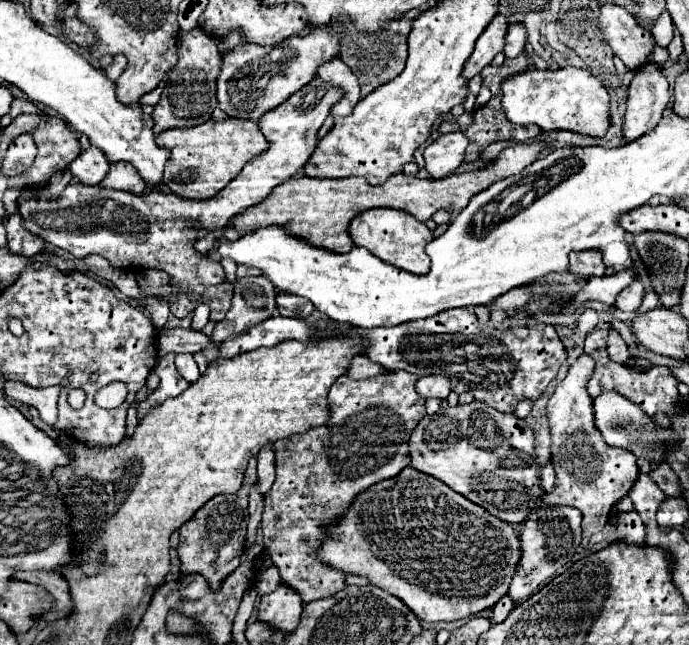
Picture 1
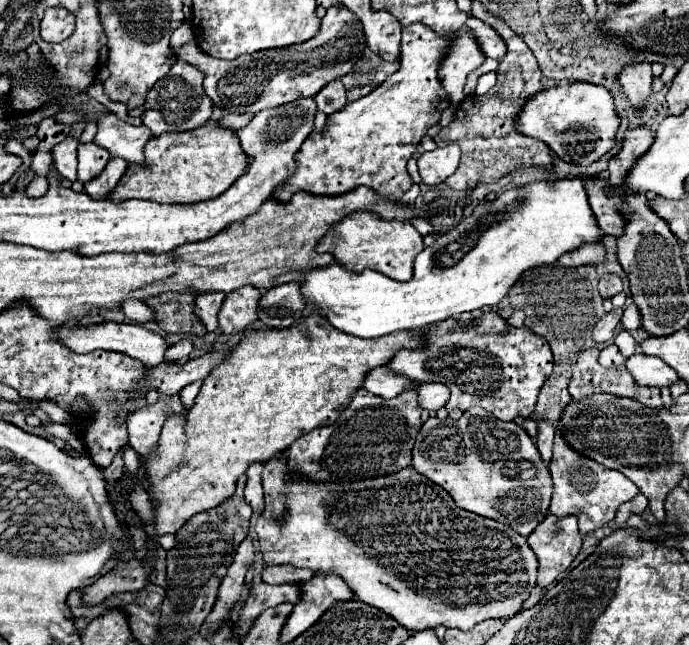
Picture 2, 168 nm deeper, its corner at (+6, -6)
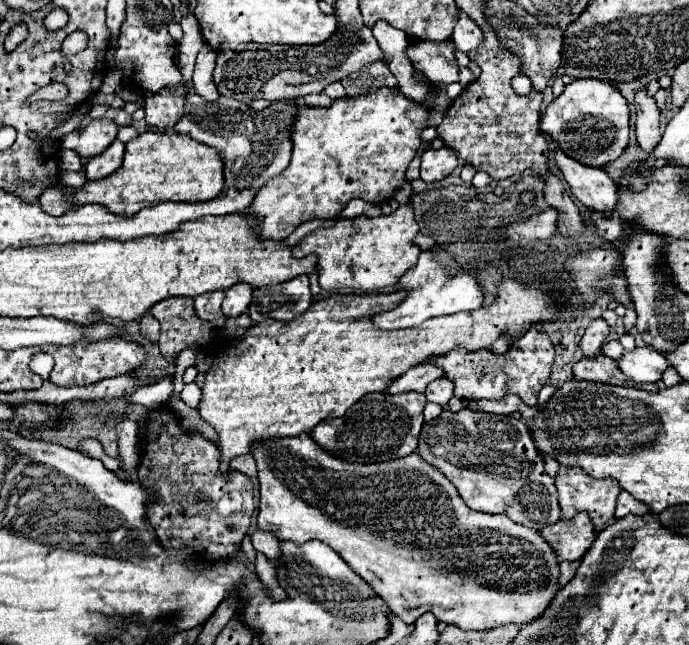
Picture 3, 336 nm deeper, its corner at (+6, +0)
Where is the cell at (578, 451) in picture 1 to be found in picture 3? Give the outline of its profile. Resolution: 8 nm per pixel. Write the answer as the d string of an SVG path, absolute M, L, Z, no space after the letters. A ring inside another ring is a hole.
M560 467L560 473L556 477L556 487L558 487L558 501L562 507L562 517L572 519L580 511L588 511L592 517L592 523L596 527L608 525L610 519L614 519L616 511L616 499L620 495L620 485L614 479L592 479L578 467Z

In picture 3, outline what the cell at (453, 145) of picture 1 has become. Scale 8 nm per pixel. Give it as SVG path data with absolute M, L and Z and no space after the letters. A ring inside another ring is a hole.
M450 147L442 149L428 149L422 155L422 167L420 167L420 179L424 183L442 181L448 177L458 165L458 157Z

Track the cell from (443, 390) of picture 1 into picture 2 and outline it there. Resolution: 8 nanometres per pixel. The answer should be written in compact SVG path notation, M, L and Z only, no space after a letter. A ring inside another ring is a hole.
M422 383L418 387L418 403L422 409L438 411L440 407L446 405L448 397L450 397L450 391L444 383Z

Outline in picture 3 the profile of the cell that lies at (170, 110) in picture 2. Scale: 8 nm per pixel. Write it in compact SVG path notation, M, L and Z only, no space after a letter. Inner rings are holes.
M180 87L176 93L148 93L144 101L146 111L146 123L158 129L172 129L182 115L182 107L186 101L184 87Z

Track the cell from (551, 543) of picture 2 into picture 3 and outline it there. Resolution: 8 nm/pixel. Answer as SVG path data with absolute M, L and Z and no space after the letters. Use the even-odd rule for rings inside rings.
M578 513L574 519L548 525L540 533L556 549L558 561L582 559L596 539L596 531L588 513Z

